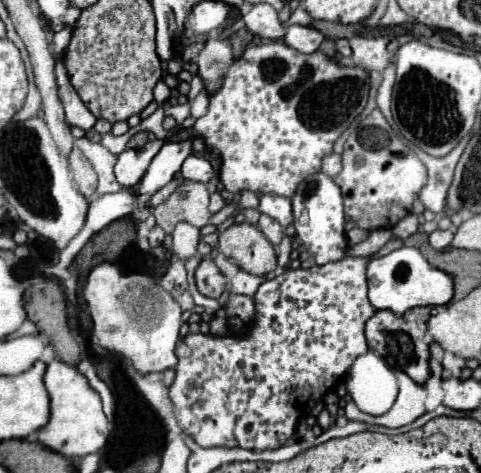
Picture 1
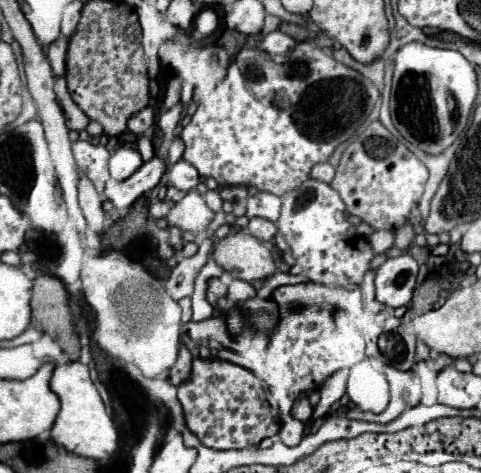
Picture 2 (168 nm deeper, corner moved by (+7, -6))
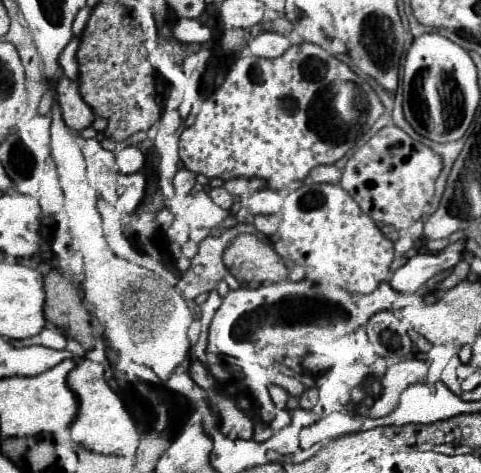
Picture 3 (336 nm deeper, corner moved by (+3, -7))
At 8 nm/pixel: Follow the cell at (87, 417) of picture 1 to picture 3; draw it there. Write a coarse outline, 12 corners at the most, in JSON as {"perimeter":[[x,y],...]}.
{"perimeter":[[84,359],[68,373],[80,401],[72,441],[94,453],[132,457],[138,427]]}

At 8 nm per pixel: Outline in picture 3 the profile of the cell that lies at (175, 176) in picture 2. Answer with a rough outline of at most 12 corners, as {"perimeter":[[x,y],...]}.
{"perimeter":[[180,169],[174,177],[178,195],[186,195],[196,183],[196,175]]}

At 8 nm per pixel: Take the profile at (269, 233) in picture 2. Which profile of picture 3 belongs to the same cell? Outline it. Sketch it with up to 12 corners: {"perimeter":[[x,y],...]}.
{"perimeter":[[256,215],[254,227],[264,235],[278,229],[276,215]]}

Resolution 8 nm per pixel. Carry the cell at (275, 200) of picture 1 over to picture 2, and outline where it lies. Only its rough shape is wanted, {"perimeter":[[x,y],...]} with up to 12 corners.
{"perimeter":[[268,192],[246,200],[248,218],[280,218],[282,200]]}

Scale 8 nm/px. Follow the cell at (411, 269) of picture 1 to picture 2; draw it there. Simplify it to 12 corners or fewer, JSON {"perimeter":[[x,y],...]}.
{"perimeter":[[410,254],[376,268],[376,300],[390,310],[414,296],[418,262]]}

